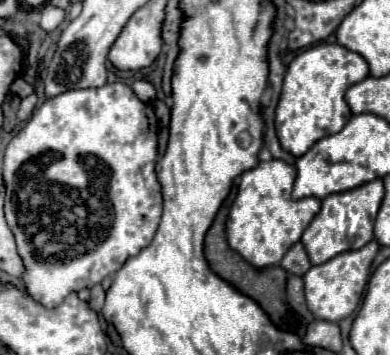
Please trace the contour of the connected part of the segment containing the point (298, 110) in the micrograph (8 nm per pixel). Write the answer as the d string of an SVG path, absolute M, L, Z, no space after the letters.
M322 42L302 50L288 64L284 88L276 108L276 132L282 142L282 148L290 150L290 154L300 158L302 154L306 154L306 150L310 150L314 142L318 142L318 138L342 130L342 126L352 116L344 94L352 84L362 82L368 74L368 62L360 54L340 44Z

